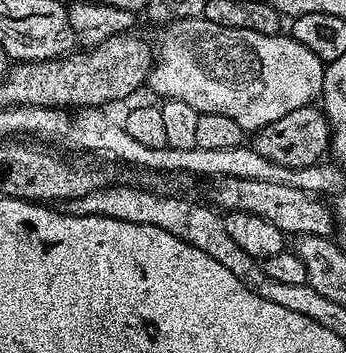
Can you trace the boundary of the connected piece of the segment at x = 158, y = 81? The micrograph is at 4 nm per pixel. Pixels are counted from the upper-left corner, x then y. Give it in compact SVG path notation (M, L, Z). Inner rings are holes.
M203 17L173 18L171 22L160 35L158 61L153 62L146 82L161 100L186 101L186 105L201 115L222 113L222 117L231 117L244 132L255 133L286 113L302 109L321 98L326 65L297 39L284 33L267 35L254 33L254 29L226 29L226 25L214 25L214 21L206 21Z

